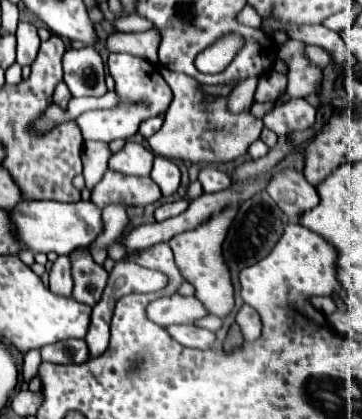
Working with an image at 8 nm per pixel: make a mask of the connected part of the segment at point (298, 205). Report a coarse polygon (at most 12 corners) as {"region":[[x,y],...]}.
{"region":[[282,172],[266,192],[290,222],[320,204],[300,172]]}

